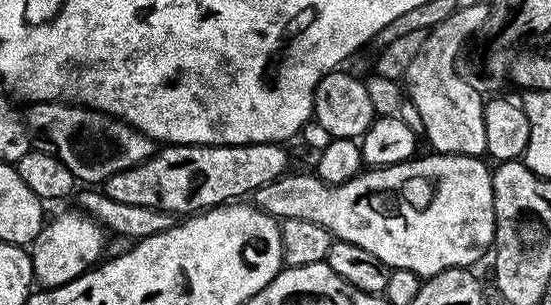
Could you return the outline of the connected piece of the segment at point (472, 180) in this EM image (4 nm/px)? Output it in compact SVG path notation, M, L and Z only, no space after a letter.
M432 152L428 156L415 157L407 162L401 162L398 165L388 165L371 167L361 171L356 177L342 182L340 185L328 185L325 181L313 173L293 174L293 172L283 175L281 178L264 185L254 191L252 195L253 205L266 214L272 215L276 219L302 219L310 220L314 224L320 224L321 227L329 231L331 235L339 241L358 244L360 248L367 249L372 256L389 266L390 269L412 271L421 278L430 278L432 275L438 275L440 271L448 270L452 267L467 269L473 267L485 253L493 247L495 234L495 202L492 192L491 176L493 171L491 167L486 166L481 157L460 155L460 154L442 154Z

